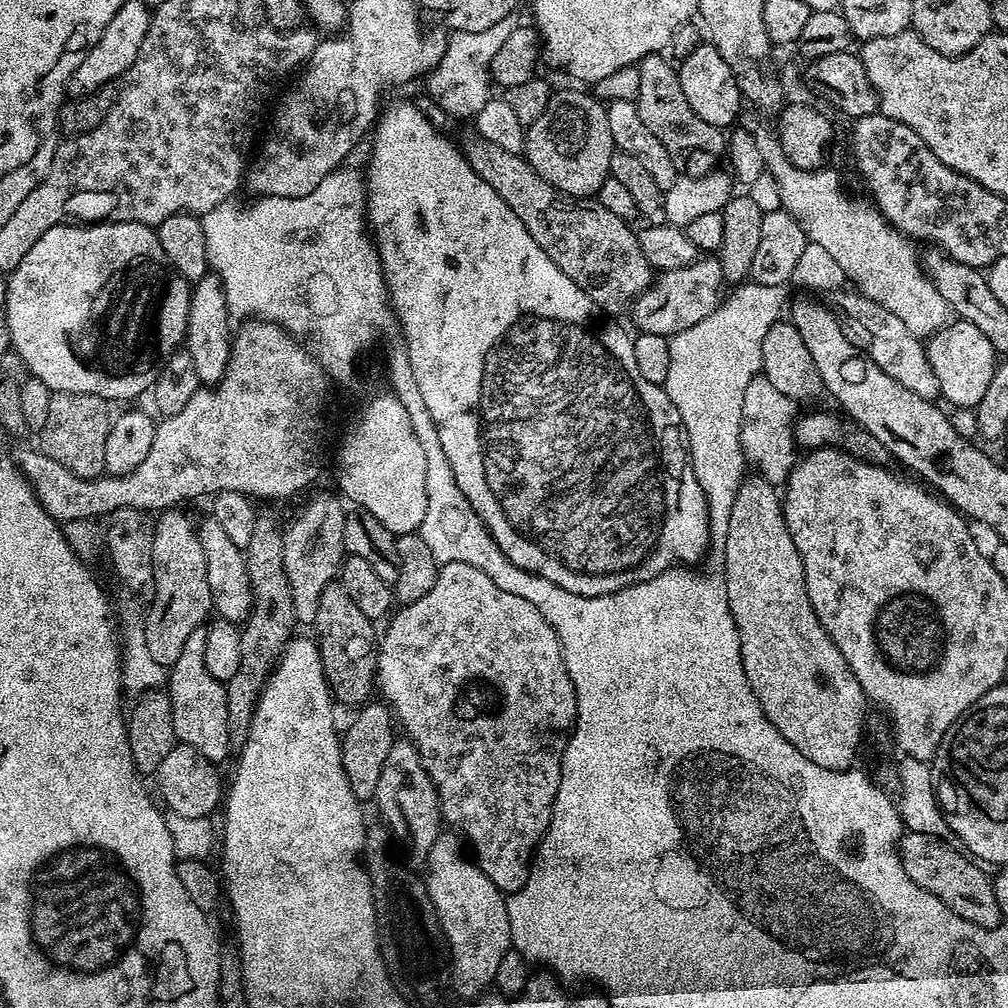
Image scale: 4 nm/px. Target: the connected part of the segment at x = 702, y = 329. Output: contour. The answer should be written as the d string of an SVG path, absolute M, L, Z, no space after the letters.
M741 282L731 289L732 297L725 299L719 308L702 318L694 326L682 330L670 340L670 374L662 386L670 402L680 415L688 446L688 458L692 461L694 478L704 491L704 501L708 506L708 534L713 549L723 549L726 534L730 530L730 510L734 510L736 491L746 480L744 447L740 441L742 418L742 398L746 386L762 368L762 338L766 330L781 319L780 307L784 304L785 285L762 286L755 282Z

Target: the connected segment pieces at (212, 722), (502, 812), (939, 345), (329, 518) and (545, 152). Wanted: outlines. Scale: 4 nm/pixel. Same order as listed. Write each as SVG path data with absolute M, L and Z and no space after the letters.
M204 628L194 630L190 638L186 638L186 647L183 648L178 662L170 666L170 671L166 676L166 691L170 698L170 706L174 714L174 734L177 741L202 754L202 758L213 762L221 762L228 756L230 741L228 738L228 703L226 702L227 687L221 681L215 680L206 670L206 631Z
M466 562L440 564L434 586L430 586L426 598L418 598L418 602L405 604L399 611L387 621L388 629L385 630L384 636L382 632L378 640L375 670L378 692L380 690L385 696L381 697L386 701L395 723L399 727L400 724L404 727L403 735L411 740L412 745L418 750L422 766L431 778L440 799L443 823L453 824L448 826L455 829L467 843L468 840L472 843L472 848L476 851L475 863L479 864L486 878L490 878L490 882L494 882L496 888L505 894L517 892L528 877L534 849L543 838L544 831L550 826L554 798L558 794L560 763L569 735L576 723L576 691L564 665L556 632L550 626L550 622L546 622L544 615L533 604L526 602L526 598L518 598L518 594L506 594L506 590L498 590L498 586L494 586L494 582L490 582L490 578L482 574L482 570Z
M957 319L927 341L926 355L936 375L938 392L940 388L941 394L949 400L950 405L975 409L976 404L982 402L982 394L986 394L990 380L994 378L998 353L990 338L986 338L986 334L978 330L978 326Z
M336 496L314 497L301 510L300 517L289 528L287 525L283 529L282 562L286 566L286 582L290 582L294 614L301 625L315 625L318 602L322 602L322 590L326 590L326 586L337 579L346 556L342 538L346 508L340 505L341 497Z
M564 88L561 92L553 91L546 110L538 114L534 123L527 125L522 155L539 176L546 178L546 182L553 184L558 190L562 190L568 196L592 198L602 186L602 182L606 182L609 178L613 151L607 107L597 100L595 95L588 93L587 96L576 88Z

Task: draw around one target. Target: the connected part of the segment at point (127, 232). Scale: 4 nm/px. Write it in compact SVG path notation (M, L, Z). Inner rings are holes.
M97 222L87 226L75 223L59 224L57 228L46 230L34 246L30 246L30 254L22 258L22 262L7 277L8 293L6 294L6 322L12 339L11 347L20 355L25 369L36 376L53 392L85 392L98 394L103 400L132 400L149 391L160 366L185 343L188 331L188 298L189 281L183 280L170 266L166 254L162 254L162 246L158 242L155 231L147 224L131 224L130 222Z

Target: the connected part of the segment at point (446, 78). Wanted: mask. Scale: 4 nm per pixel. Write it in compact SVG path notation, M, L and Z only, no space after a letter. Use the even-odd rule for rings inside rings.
M507 16L502 18L502 22L494 22L490 30L454 32L447 37L448 45L442 58L426 76L428 92L436 99L438 107L445 108L452 116L475 118L478 110L482 110L482 106L486 106L490 99L490 65L494 54L502 50L506 38L510 38L517 26L517 21L512 16Z

